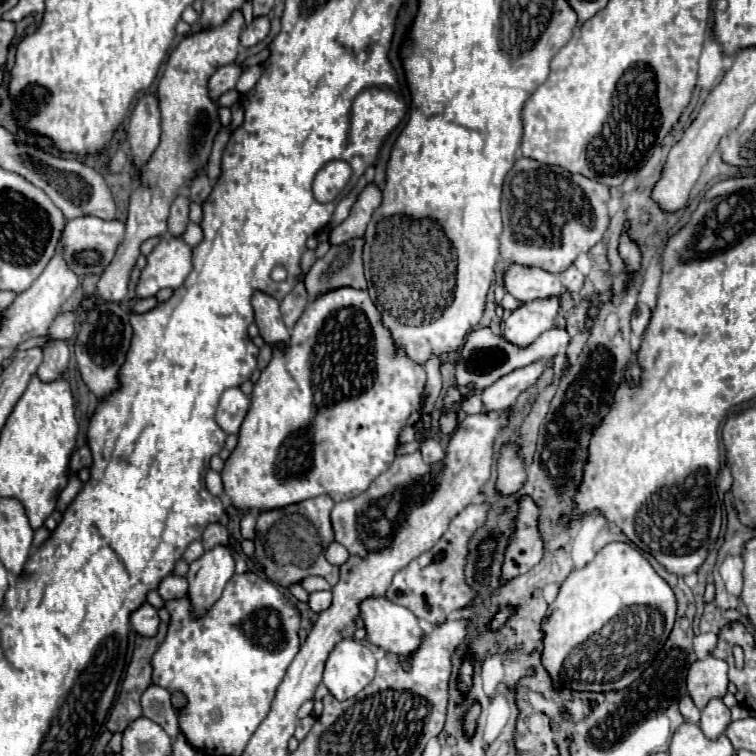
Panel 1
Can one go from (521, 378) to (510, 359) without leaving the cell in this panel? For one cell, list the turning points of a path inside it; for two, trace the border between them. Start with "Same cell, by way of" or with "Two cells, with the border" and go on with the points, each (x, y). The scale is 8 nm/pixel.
Two cells, with the border (492, 383), (499, 381), (500, 377), (504, 377), (504, 375), (508, 375), (508, 373), (512, 373), (516, 369), (527, 368), (528, 365), (543, 360)

